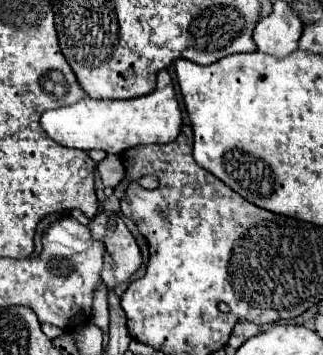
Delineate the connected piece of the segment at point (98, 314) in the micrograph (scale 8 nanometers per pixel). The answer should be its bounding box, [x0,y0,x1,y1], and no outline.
[91,289,109,331]

